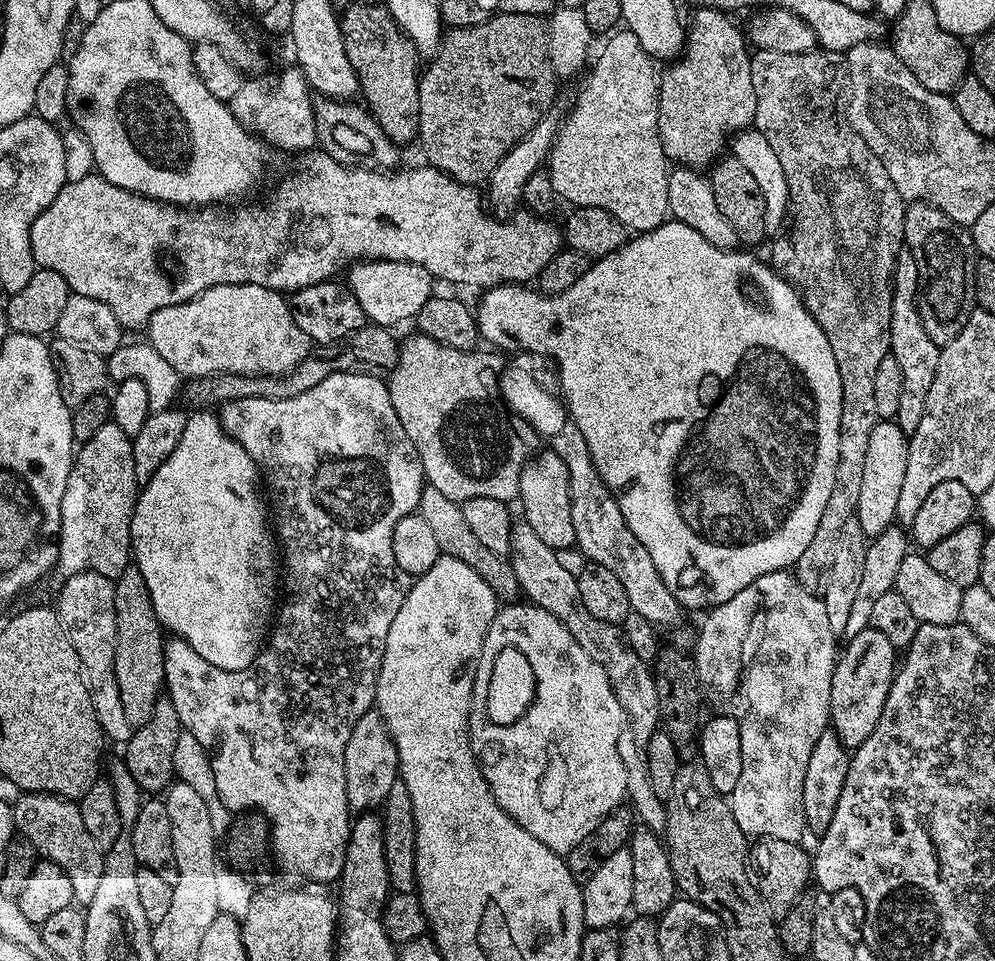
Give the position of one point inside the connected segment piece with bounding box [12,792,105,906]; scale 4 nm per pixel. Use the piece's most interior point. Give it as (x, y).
(53, 824)

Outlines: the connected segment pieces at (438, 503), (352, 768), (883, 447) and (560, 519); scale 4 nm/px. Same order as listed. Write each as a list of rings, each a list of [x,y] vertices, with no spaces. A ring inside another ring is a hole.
[[[425,487],[424,493],[420,495],[420,507],[418,515],[426,518],[430,531],[434,533],[434,538],[438,541],[441,553],[450,558],[458,558],[458,562],[466,562],[490,590],[504,602],[512,602],[517,599],[520,592],[520,583],[516,580],[516,575],[512,569],[511,563],[505,557],[494,554],[474,538],[474,533],[470,531],[470,525],[467,524],[466,518],[462,511],[461,505],[457,501],[446,498],[446,494],[441,494],[439,490],[432,487]]]
[[[369,710],[362,714],[362,718],[358,718],[350,734],[350,742],[346,742],[344,773],[348,807],[356,814],[379,809],[386,794],[390,794],[390,786],[398,782],[398,754],[392,735],[389,734],[386,722],[379,711]]]
[[[894,420],[877,421],[873,433],[870,434],[862,470],[861,493],[856,499],[854,509],[854,515],[858,518],[865,537],[880,535],[896,520],[899,491],[902,490],[906,461],[909,457],[908,441],[907,433],[904,433]]]
[[[550,450],[542,452],[529,460],[522,470],[518,497],[518,504],[524,507],[522,520],[530,526],[530,530],[534,530],[534,534],[538,534],[538,538],[542,538],[542,542],[546,542],[546,546],[557,550],[571,549],[576,539],[574,518],[570,514],[570,474],[566,474],[566,465],[558,454]]]

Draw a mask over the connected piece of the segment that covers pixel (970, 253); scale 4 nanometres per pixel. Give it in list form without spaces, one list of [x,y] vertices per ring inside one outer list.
[[[913,200],[904,210],[904,244],[912,251],[918,266],[918,314],[926,334],[938,345],[949,344],[966,326],[972,309],[976,307],[974,270],[978,253],[972,245],[969,229],[956,224],[942,210],[921,200]]]

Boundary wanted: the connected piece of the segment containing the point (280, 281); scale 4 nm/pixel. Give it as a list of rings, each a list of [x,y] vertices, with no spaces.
[[[309,150],[299,157],[300,166],[305,173],[296,174],[289,178],[280,188],[278,194],[265,206],[262,210],[242,210],[238,214],[230,214],[226,218],[222,218],[216,214],[198,214],[196,210],[189,210],[187,207],[180,206],[177,207],[175,204],[166,204],[163,200],[151,200],[148,196],[142,196],[138,192],[131,192],[130,190],[122,190],[118,186],[114,186],[114,182],[106,182],[106,178],[99,174],[93,174],[82,178],[82,182],[68,182],[65,184],[63,190],[58,194],[58,198],[54,198],[54,202],[50,202],[50,206],[46,206],[46,210],[42,210],[42,214],[38,214],[38,218],[34,223],[32,223],[32,229],[30,230],[30,244],[34,250],[34,258],[36,259],[37,265],[39,267],[45,268],[46,270],[54,270],[58,274],[62,274],[62,278],[66,278],[69,289],[77,296],[85,296],[86,298],[94,298],[98,302],[102,302],[106,306],[110,306],[110,310],[114,310],[114,318],[118,318],[120,327],[125,330],[131,330],[131,328],[140,328],[143,329],[147,325],[149,318],[154,315],[158,310],[162,310],[166,306],[174,306],[175,304],[181,304],[186,302],[190,298],[194,298],[198,294],[202,294],[206,290],[210,290],[214,286],[219,284],[253,284],[254,286],[266,286],[267,288],[273,288],[275,292],[282,292],[285,294],[291,294],[297,292],[300,288],[305,288],[306,286],[314,286],[315,284],[322,284],[333,279],[332,276],[336,271],[341,268],[341,270],[347,269],[349,266],[357,263],[363,262],[366,260],[405,260],[411,264],[417,264],[422,266],[425,270],[430,273],[437,281],[445,280],[448,284],[465,284],[468,288],[480,288],[479,290],[487,290],[490,288],[496,287],[497,284],[523,284],[527,285],[529,282],[535,281],[539,277],[540,272],[546,266],[546,262],[550,262],[550,258],[554,258],[554,254],[558,254],[562,250],[562,232],[559,227],[556,228],[551,224],[551,219],[545,218],[543,215],[536,215],[529,210],[520,210],[515,214],[509,215],[504,219],[497,219],[495,215],[489,214],[486,211],[485,201],[482,199],[481,193],[480,196],[475,187],[470,184],[463,184],[458,182],[453,176],[448,176],[445,172],[439,172],[437,168],[431,166],[423,166],[424,168],[408,168],[405,172],[400,172],[401,170],[373,170],[370,168],[362,168],[359,166],[353,166],[351,164],[339,164],[330,154],[326,154],[322,150]]]

